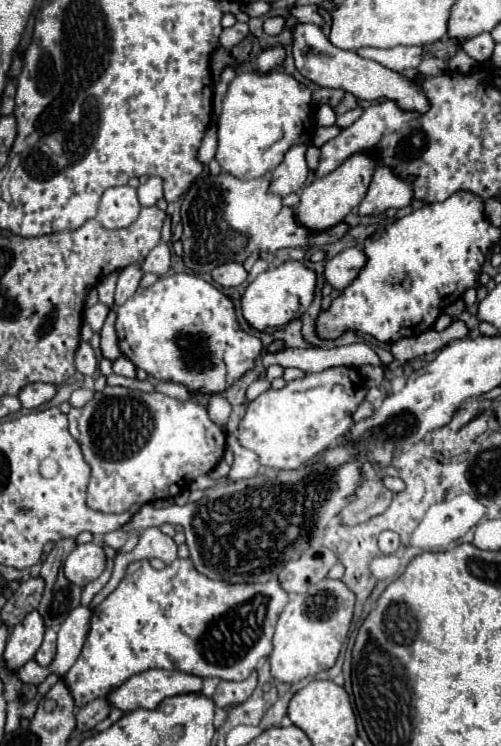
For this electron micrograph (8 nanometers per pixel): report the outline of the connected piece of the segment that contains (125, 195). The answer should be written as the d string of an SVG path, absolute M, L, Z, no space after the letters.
M113 186L113 188L107 188L101 198L97 220L105 228L125 228L135 222L135 218L139 216L139 210L141 210L141 204L135 188Z

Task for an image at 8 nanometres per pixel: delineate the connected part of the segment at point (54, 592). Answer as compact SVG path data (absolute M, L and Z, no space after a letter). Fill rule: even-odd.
M71 538L55 542L55 548L47 554L47 560L41 566L39 576L45 580L45 592L37 612L43 616L45 628L59 626L81 602L81 588L69 584L61 572L63 560L73 548L75 542Z

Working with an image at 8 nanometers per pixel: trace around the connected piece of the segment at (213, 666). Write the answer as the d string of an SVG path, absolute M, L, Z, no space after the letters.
M177 558L163 570L155 570L149 560L131 562L119 586L97 608L93 608L91 628L81 656L63 676L63 682L75 700L75 708L83 708L91 700L103 698L115 686L123 684L131 674L149 668L177 670L199 678L213 676L219 680L245 680L255 670L257 662L271 654L275 624L287 602L289 594L275 578L263 584L231 584L207 578L193 566L191 558Z

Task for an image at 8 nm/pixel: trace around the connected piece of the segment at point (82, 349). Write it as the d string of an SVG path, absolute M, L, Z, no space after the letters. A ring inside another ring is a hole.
M89 342L79 344L77 354L75 354L75 366L83 376L93 376L93 372L97 370L97 358Z

